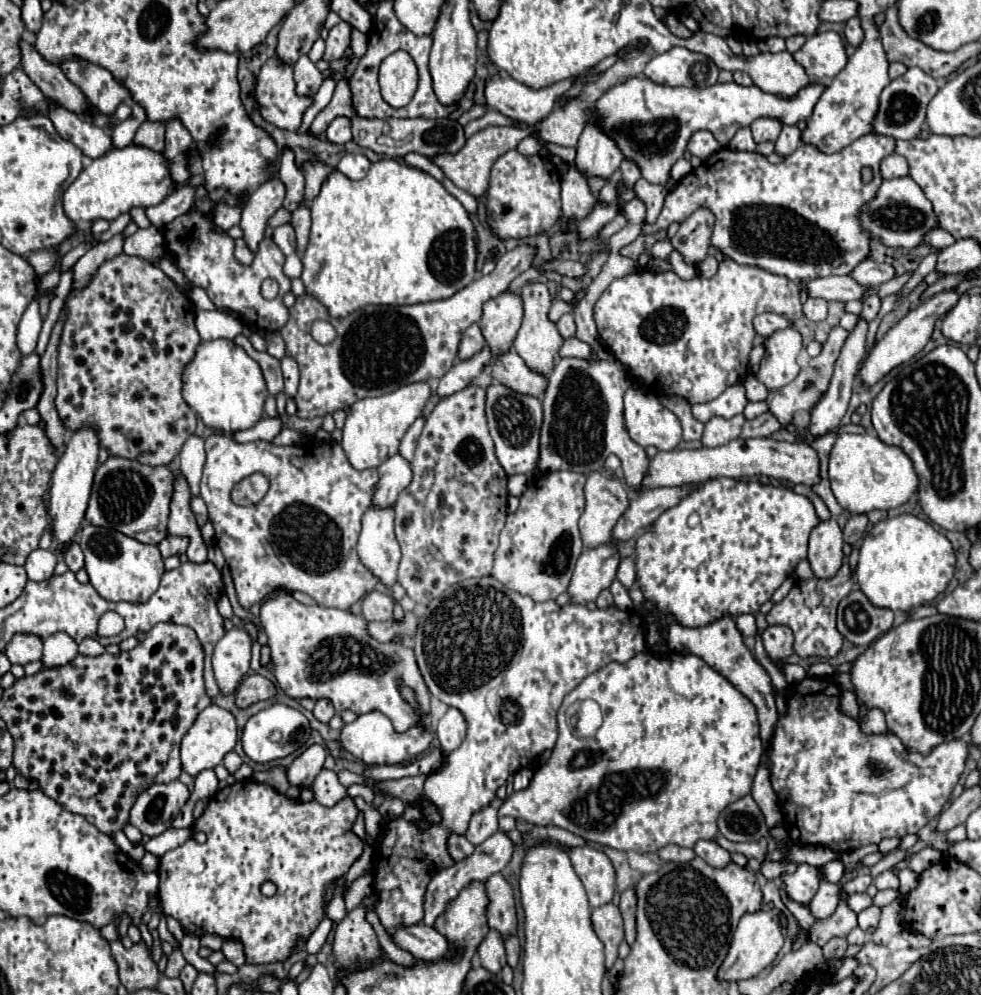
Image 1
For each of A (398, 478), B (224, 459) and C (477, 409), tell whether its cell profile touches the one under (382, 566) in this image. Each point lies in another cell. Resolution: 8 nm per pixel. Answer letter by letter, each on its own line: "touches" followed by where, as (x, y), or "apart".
A: touches (382, 508)
B: touches (357, 551)
C: touches (398, 545)

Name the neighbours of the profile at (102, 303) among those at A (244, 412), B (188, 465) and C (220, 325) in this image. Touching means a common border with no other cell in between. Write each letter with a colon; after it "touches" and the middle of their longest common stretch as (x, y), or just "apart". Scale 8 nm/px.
A: touches (183, 382)
B: touches (182, 446)
C: touches (196, 326)

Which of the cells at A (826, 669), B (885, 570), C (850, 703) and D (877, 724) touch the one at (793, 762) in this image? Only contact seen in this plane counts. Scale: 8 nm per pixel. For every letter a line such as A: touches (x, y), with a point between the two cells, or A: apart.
A: touches (819, 678)
B: apart
C: touches (843, 711)
D: touches (869, 733)

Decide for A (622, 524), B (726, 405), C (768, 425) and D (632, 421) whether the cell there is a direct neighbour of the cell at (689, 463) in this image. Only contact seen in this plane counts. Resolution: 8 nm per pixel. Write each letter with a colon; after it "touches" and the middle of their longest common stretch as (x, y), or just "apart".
A: touches (667, 486)
B: apart
C: touches (754, 437)
D: touches (669, 449)

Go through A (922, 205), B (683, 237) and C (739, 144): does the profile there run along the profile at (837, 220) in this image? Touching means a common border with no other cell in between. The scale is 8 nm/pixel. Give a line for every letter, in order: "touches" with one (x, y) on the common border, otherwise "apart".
A: touches (861, 211)
B: touches (713, 220)
C: touches (740, 151)

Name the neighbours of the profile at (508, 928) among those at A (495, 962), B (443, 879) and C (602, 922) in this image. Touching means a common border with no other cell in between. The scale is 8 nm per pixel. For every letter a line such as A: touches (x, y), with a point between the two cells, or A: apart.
A: touches (498, 933)
B: touches (492, 875)
C: apart

